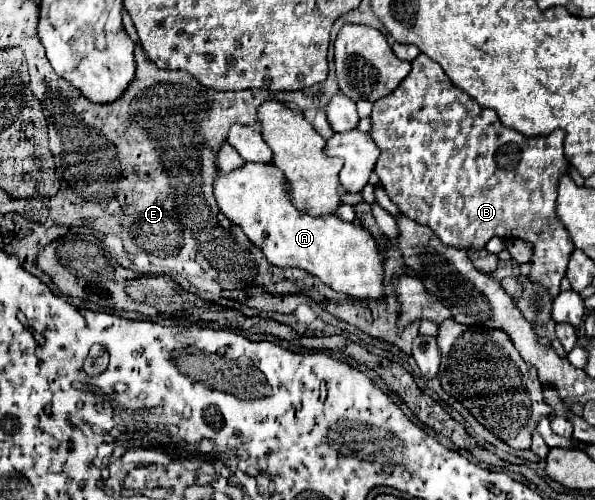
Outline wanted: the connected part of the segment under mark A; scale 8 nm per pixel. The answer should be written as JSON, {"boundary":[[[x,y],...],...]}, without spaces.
{"boundary":[[[245,162],[231,172],[217,170],[213,194],[225,218],[237,224],[273,266],[301,268],[335,292],[355,298],[379,300],[383,296],[383,264],[373,236],[359,224],[345,222],[337,216],[309,216],[285,202],[283,174],[273,164]]]}

